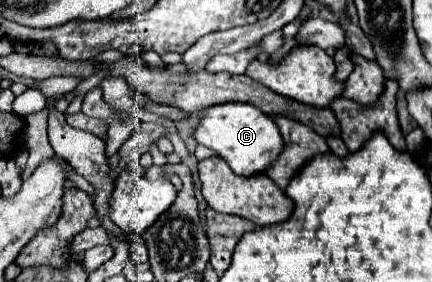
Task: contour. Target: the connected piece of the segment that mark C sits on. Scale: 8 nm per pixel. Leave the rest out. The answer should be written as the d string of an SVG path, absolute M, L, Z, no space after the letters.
M228 102L228 106L214 106L206 110L200 126L194 132L198 144L212 148L220 158L228 162L228 166L238 176L254 176L264 174L284 150L284 140L276 122L258 112L256 106L242 106L242 102Z

